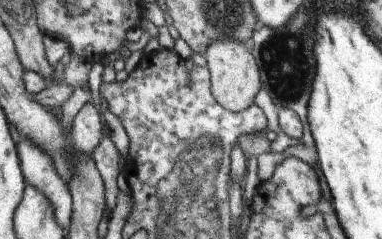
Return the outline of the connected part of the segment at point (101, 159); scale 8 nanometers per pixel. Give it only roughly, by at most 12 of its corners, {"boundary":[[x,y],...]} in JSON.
{"boundary":[[104,130],[92,158],[104,182],[109,217],[116,207],[119,151]]}

